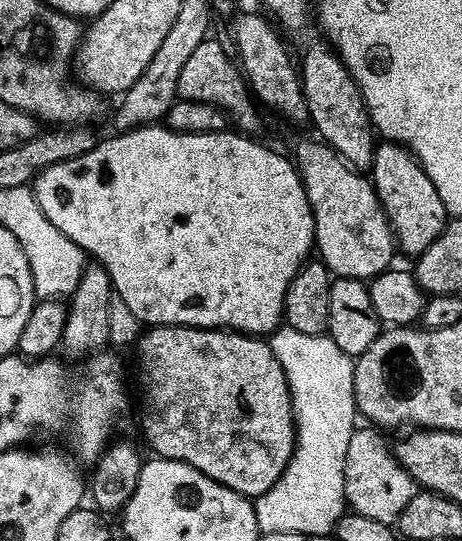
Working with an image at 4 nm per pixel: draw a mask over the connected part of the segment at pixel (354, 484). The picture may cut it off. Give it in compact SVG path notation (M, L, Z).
M359 426L348 441L348 453L344 461L346 501L364 517L372 517L372 521L393 524L404 505L412 501L416 494L416 484L414 478L394 458L394 452L388 443L386 447L385 441L378 436L381 434L369 426L366 427Z

